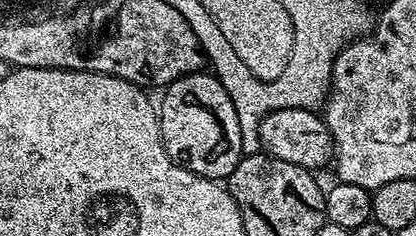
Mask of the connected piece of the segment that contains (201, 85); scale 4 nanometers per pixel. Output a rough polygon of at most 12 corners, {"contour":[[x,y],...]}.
{"contour":[[206,70],[157,103],[172,161],[226,180],[245,152],[237,109]]}

